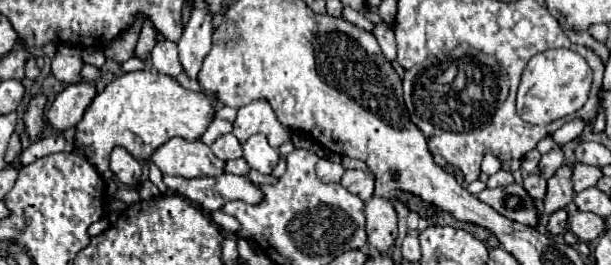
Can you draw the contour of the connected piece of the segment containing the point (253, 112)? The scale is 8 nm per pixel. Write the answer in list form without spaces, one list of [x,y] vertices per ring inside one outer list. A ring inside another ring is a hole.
[[[263,100],[241,106],[237,112],[237,120],[233,124],[233,134],[239,142],[245,142],[251,134],[257,132],[265,134],[273,148],[279,148],[281,144],[291,140],[289,130],[275,118],[275,112]]]

